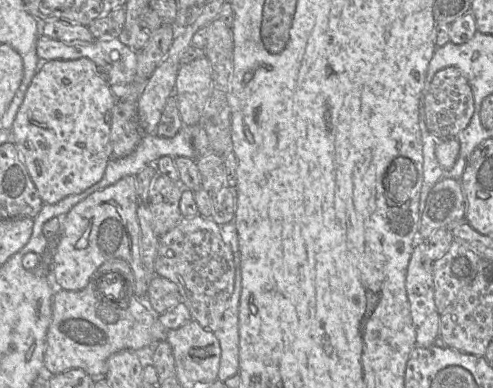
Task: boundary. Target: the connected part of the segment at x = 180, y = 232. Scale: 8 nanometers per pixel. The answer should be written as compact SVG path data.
M201 215L183 217L169 232L160 236L154 265L155 276L173 282L191 314L203 328L218 330L235 284L233 254L224 243L219 226Z

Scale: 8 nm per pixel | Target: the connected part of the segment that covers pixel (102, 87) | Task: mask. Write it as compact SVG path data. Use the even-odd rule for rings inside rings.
M79 58L76 60L49 60L41 63L38 71L36 72L26 91L24 100L16 114L14 123L12 125L11 140L14 142L18 151L20 152L28 174L30 175L30 178L33 181L44 204L55 204L69 195L80 194L94 184L98 183L103 178L107 164L113 157L111 144L111 125L113 108L116 99L117 98L112 93L104 75L88 58Z

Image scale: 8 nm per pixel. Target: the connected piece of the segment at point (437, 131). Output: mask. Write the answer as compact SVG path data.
M454 66L445 67L434 75L424 104L426 126L438 140L456 138L469 125L474 114L473 91L461 70Z

